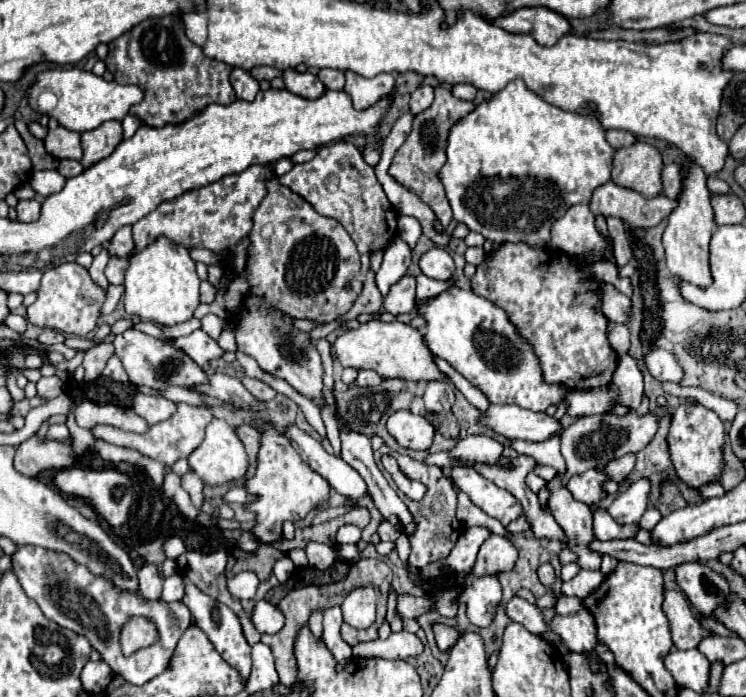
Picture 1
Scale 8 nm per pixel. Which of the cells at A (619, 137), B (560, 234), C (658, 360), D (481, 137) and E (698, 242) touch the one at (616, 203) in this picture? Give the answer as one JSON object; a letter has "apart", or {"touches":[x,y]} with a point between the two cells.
{"A":"apart","B":{"touches":[591,210]},"C":"apart","D":{"touches":[595,188]},"E":{"touches":[673,209]}}

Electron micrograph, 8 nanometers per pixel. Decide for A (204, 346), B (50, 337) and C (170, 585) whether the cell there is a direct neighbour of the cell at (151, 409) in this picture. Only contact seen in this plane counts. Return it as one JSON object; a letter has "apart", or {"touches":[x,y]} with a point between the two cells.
{"A":"apart","B":"apart","C":"apart"}

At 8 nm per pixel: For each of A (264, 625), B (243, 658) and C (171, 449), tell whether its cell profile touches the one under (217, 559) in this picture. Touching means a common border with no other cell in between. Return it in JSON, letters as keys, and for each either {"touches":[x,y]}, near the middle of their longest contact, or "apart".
{"A":{"touches":[252,625]},"B":{"touches":[223,604]},"C":"apart"}

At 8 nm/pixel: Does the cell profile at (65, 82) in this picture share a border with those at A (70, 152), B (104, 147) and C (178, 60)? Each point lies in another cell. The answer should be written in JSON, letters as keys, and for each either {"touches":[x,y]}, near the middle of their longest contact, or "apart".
{"A":{"touches":[69,128]},"B":{"touches":[101,124]},"C":{"touches":[135,86]}}

